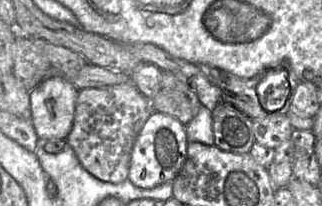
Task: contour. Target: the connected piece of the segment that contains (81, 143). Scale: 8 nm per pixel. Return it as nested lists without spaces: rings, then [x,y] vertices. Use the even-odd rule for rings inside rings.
[[[132,82],[81,89],[77,95],[73,126],[66,142],[92,176],[105,182],[122,182],[128,179],[135,140],[153,112],[152,99],[145,97]]]

